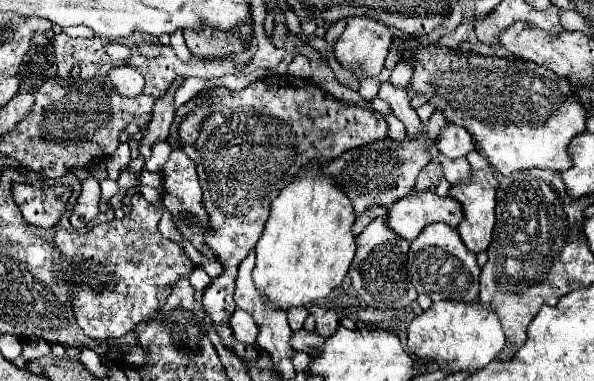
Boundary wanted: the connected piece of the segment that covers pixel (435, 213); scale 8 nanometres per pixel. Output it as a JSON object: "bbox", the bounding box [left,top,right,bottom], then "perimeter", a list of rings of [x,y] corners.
{"bbox":[386,190,464,242],"perimeter":[[[428,190],[410,194],[408,198],[394,202],[386,214],[386,224],[404,240],[414,242],[426,226],[444,222],[456,228],[462,218],[464,212],[456,200],[452,200],[450,196],[436,196],[436,192]]]}

